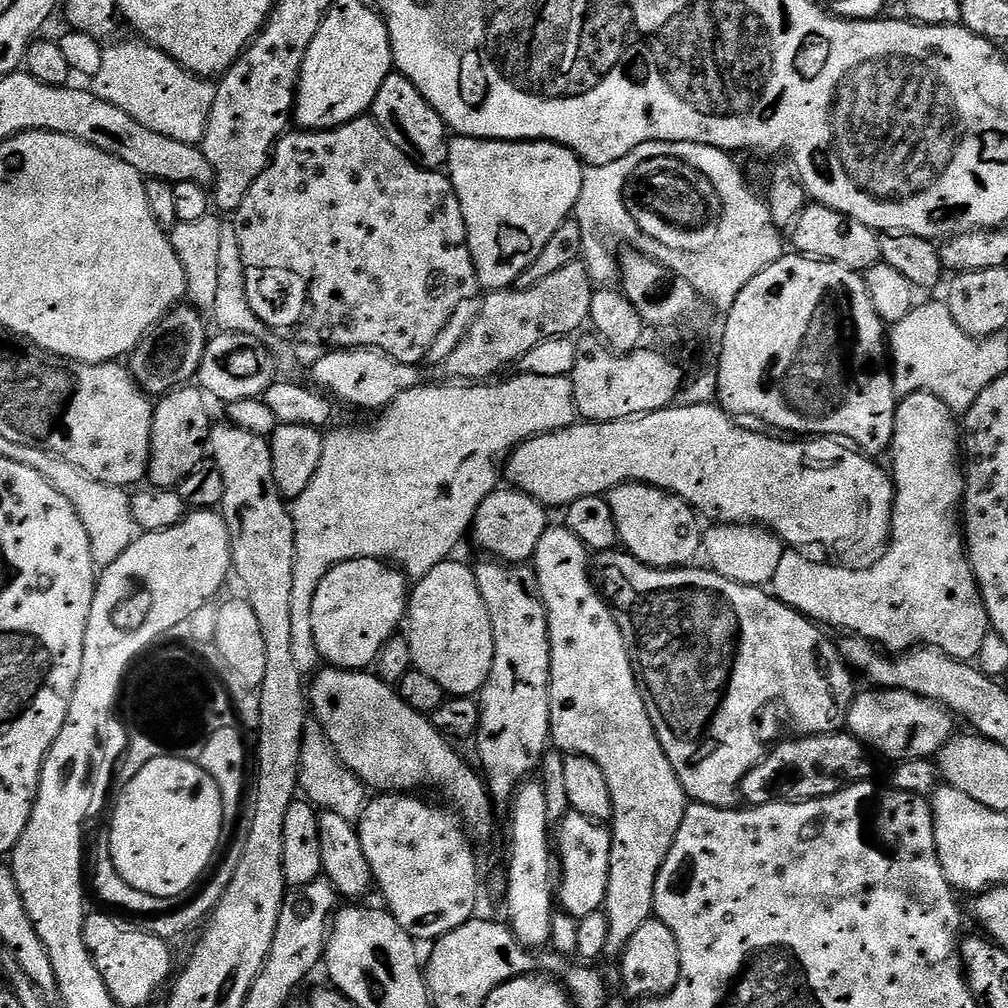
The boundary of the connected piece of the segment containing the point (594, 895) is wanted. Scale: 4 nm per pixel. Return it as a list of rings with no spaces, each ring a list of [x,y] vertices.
[[[569,811],[568,815],[559,821],[558,828],[558,864],[559,867],[560,864],[564,867],[564,878],[558,882],[559,905],[563,911],[577,918],[601,911],[610,878],[611,831],[601,821],[592,820],[581,812],[574,811]]]

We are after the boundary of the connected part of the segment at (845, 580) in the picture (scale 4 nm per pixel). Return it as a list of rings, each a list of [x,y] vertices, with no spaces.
[[[917,394],[915,396],[903,397],[896,406],[896,425],[892,435],[892,446],[890,457],[892,456],[892,468],[890,475],[896,490],[896,497],[892,503],[892,534],[879,558],[873,559],[869,568],[864,566],[841,566],[836,564],[815,564],[814,561],[800,550],[785,550],[782,554],[782,562],[778,562],[778,570],[774,573],[774,578],[770,585],[771,595],[777,600],[781,600],[787,608],[793,608],[795,612],[800,612],[803,616],[817,625],[825,626],[829,624],[832,628],[845,628],[845,633],[858,636],[862,640],[870,640],[889,654],[903,654],[917,646],[927,646],[936,648],[939,652],[953,656],[955,660],[975,661],[982,650],[982,642],[988,636],[990,625],[988,622],[988,611],[984,605],[984,599],[980,593],[980,587],[976,585],[976,575],[972,572],[972,567],[968,561],[968,550],[964,538],[962,527],[962,505],[964,502],[964,486],[966,483],[966,472],[962,467],[962,428],[957,417],[942,402],[942,398],[934,398],[927,394]]]

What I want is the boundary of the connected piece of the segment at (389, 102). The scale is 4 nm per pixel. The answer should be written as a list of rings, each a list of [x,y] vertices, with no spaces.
[[[392,71],[386,82],[382,82],[382,90],[378,90],[374,98],[370,115],[378,122],[378,126],[382,126],[386,138],[390,138],[390,142],[394,142],[394,146],[398,146],[398,150],[405,152],[415,164],[433,170],[445,167],[450,129],[434,110],[434,106],[430,106],[430,102],[426,102],[426,98],[418,94],[414,82],[410,82],[399,72]]]

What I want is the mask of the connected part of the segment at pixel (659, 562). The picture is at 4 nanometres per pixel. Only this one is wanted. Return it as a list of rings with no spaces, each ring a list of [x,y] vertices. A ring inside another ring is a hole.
[[[620,484],[606,496],[612,517],[616,520],[618,540],[627,551],[640,559],[643,564],[651,564],[653,568],[679,568],[693,563],[692,560],[702,552],[702,523],[696,509],[691,508],[680,496],[655,488],[653,484]]]

